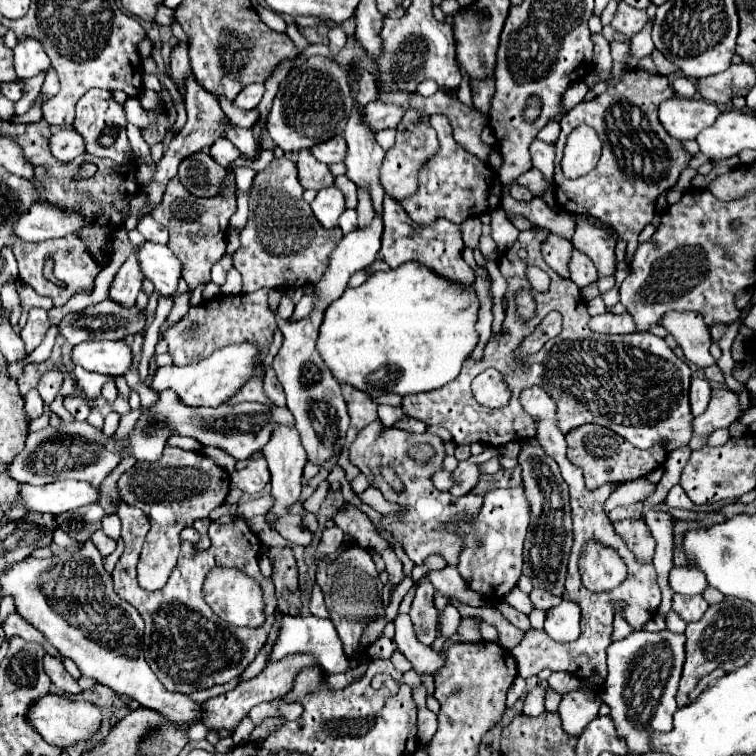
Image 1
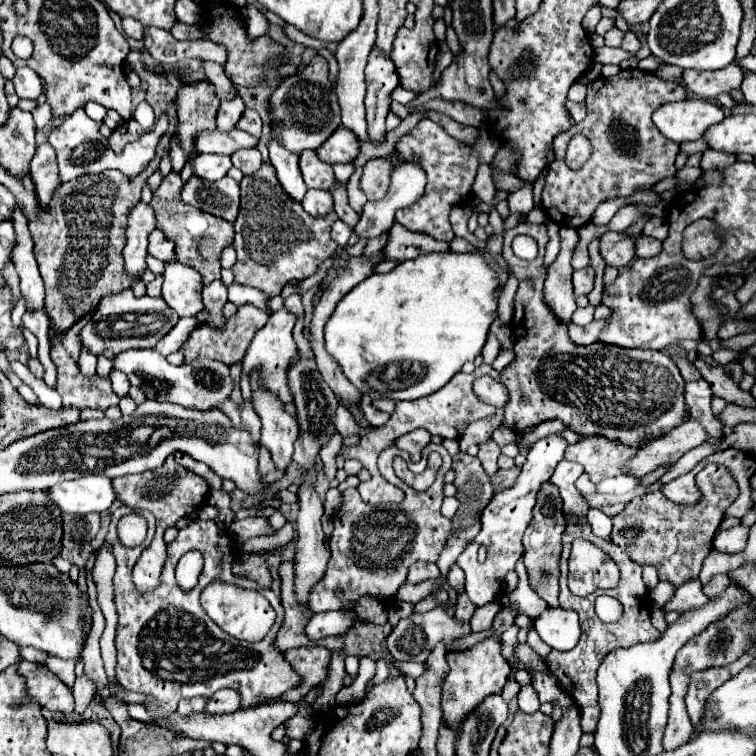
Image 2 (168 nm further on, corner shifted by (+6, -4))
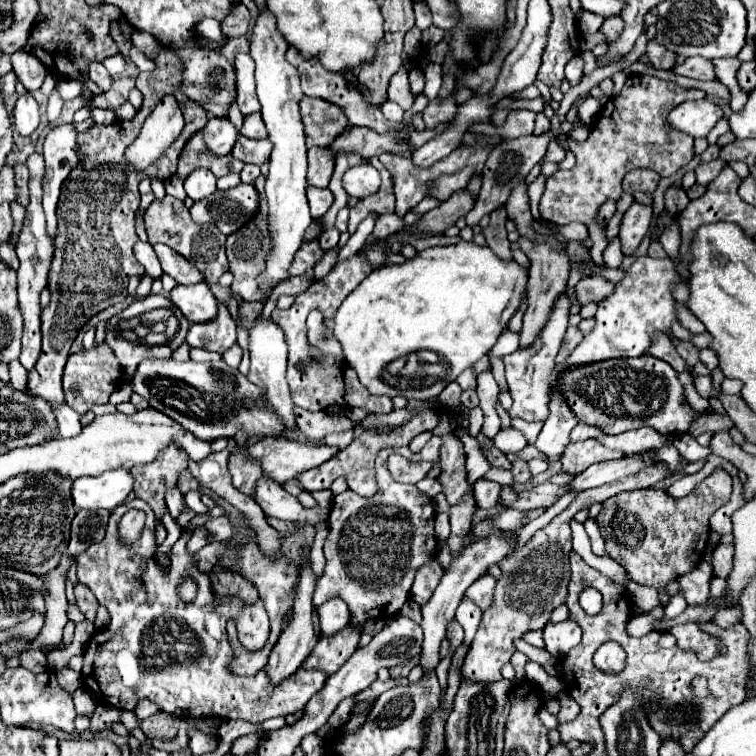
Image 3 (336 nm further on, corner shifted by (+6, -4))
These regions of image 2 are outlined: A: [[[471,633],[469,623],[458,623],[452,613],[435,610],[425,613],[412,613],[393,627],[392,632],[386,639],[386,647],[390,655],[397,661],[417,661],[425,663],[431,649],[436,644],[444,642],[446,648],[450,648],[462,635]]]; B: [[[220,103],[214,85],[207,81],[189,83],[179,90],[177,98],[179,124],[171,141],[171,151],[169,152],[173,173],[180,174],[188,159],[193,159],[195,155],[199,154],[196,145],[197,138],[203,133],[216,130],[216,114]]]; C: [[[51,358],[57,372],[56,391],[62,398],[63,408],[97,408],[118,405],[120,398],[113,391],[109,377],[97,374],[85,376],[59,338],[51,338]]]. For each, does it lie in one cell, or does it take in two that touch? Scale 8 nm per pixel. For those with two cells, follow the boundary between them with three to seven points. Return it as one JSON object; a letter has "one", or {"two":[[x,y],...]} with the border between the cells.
{"A":"one","B":{"two":[[176,133],[179,147],[188,158]]},"C":"one"}

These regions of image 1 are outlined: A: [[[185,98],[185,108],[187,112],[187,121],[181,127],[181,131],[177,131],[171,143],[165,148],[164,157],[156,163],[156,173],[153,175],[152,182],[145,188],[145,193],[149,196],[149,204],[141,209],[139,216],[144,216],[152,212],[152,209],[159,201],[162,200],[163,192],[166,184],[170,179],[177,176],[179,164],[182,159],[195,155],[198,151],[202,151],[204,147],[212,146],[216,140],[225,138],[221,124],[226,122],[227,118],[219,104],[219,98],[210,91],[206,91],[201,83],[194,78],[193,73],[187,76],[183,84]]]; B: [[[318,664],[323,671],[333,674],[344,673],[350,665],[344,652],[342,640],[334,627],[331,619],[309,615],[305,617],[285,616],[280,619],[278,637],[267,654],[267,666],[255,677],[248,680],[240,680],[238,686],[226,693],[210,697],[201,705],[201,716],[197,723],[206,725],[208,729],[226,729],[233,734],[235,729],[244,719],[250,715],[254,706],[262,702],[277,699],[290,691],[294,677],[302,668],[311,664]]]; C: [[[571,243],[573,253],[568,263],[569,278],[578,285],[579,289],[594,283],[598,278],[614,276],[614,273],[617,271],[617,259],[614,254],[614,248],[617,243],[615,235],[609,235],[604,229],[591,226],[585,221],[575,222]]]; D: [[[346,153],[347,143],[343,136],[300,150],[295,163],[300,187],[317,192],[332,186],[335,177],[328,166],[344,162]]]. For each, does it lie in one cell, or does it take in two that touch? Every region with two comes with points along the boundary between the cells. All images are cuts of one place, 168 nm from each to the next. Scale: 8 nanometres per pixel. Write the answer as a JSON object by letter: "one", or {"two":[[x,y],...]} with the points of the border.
{"A":"one","B":{"two":[[316,662],[312,657],[299,653],[282,657],[267,665]]},"C":{"two":[[573,250],[576,249],[583,252],[590,259],[599,277]]},"D":{"two":[[309,149],[309,152],[315,158],[328,165]]}}

